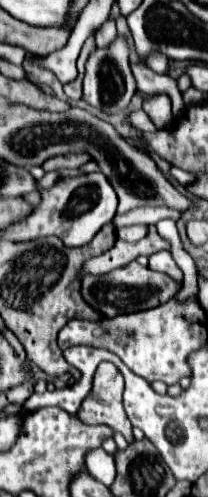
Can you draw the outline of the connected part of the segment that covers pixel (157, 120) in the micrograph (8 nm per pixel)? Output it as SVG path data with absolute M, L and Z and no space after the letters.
M160 94L144 100L144 112L150 116L154 126L158 130L164 130L170 126L170 98Z

